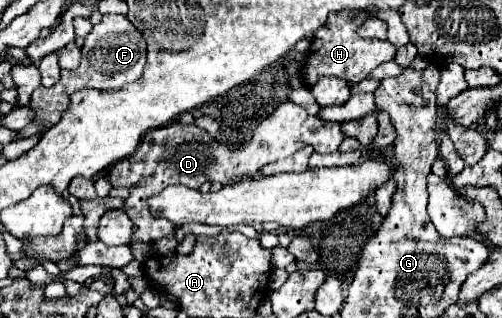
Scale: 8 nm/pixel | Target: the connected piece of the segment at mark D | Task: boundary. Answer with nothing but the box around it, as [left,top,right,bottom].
[107,101,345,243]

